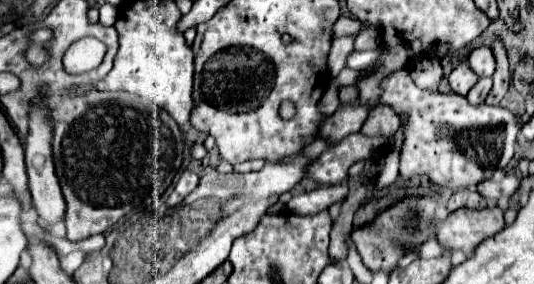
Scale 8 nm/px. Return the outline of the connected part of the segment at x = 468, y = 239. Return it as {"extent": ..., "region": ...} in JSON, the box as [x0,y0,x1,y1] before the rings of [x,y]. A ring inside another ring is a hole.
{"extent":[436,207,504,255],"region":[[[498,207],[482,211],[458,209],[438,223],[436,239],[448,251],[460,249],[466,255],[472,255],[484,239],[502,231],[504,225],[504,213]]]}

